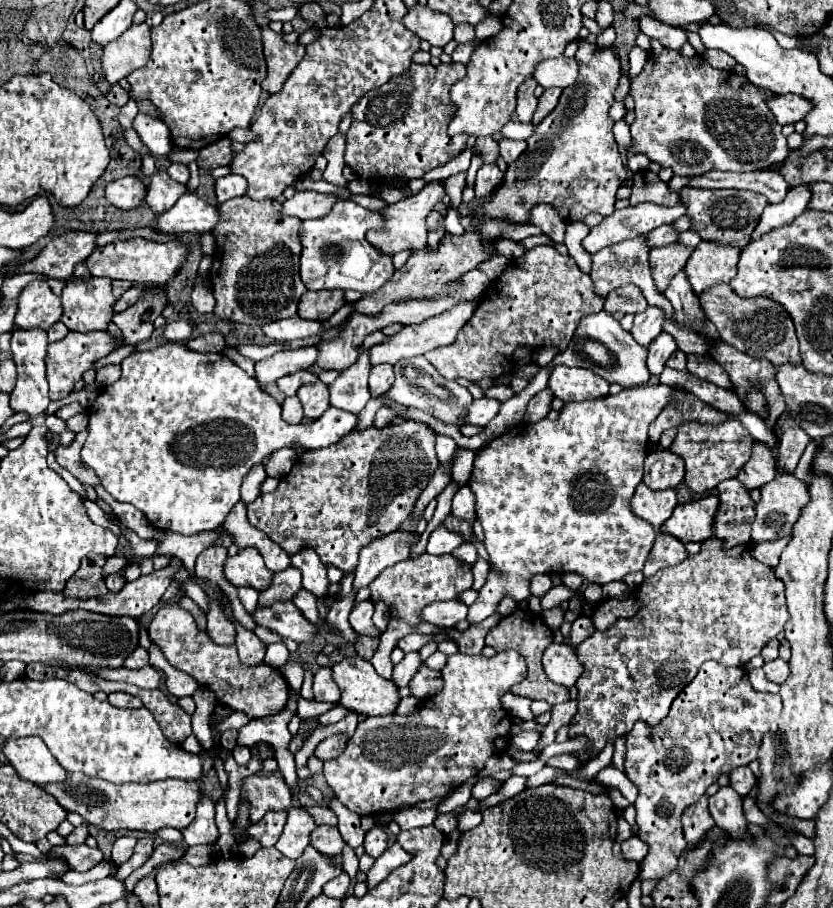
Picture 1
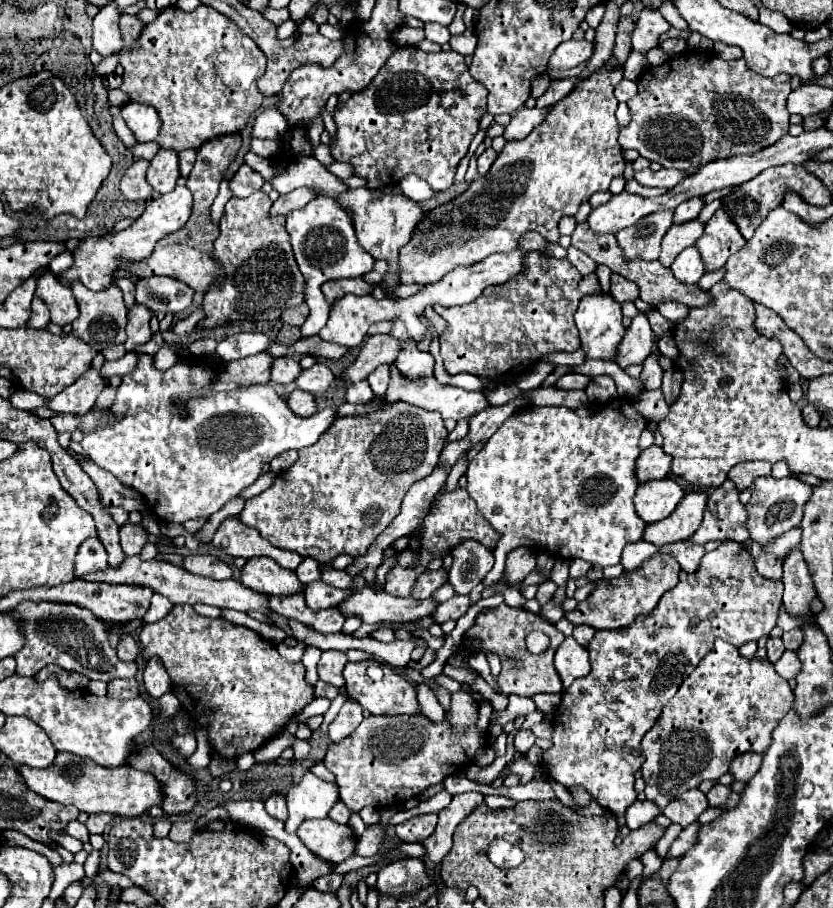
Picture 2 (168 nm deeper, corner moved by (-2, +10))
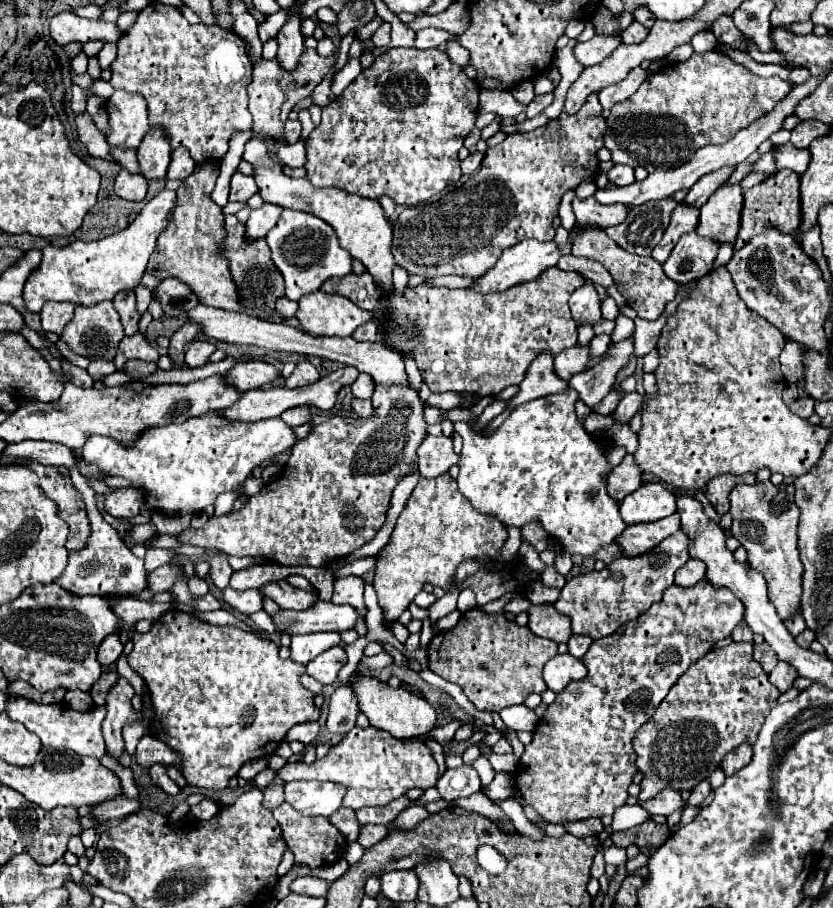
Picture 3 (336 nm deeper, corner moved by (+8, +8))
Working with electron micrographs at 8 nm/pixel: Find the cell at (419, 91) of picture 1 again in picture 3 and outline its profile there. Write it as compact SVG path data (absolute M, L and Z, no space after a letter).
M388 49L386 53L382 53L380 57L374 59L370 69L364 69L346 89L340 97L336 97L330 105L326 105L322 109L322 123L310 133L308 141L306 141L306 165L304 169L308 171L308 181L316 187L340 187L346 189L348 193L356 193L360 197L366 199L380 199L382 195L388 195L396 205L416 205L420 201L430 199L432 195L444 191L446 187L454 185L460 179L460 163L458 163L458 151L464 143L464 137L474 129L474 119L476 119L476 111L478 111L478 93L480 93L480 85L476 81L472 81L470 77L466 77L464 69L456 63L450 61L450 57L438 49Z

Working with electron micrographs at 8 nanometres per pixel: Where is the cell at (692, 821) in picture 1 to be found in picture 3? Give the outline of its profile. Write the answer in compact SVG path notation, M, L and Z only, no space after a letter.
M676 789L660 791L656 797L652 797L652 799L648 799L648 801L642 801L640 805L642 805L650 815L666 815L666 817L668 817L672 811L684 807L682 797L680 797L680 791L676 791Z

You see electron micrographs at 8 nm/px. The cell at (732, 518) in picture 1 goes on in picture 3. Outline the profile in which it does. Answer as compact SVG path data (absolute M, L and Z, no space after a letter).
M674 533L654 549L638 557L618 557L602 571L590 571L572 577L560 591L554 607L572 619L572 631L590 639L602 639L616 633L624 623L640 617L652 603L662 601L664 591L674 583L674 573L688 561L686 533Z

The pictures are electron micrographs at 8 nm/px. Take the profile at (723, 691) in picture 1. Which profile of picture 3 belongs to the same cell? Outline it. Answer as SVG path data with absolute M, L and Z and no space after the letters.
M732 643L728 647L714 649L706 653L700 661L692 663L688 671L670 689L670 693L664 697L656 713L638 729L634 737L634 751L638 755L636 765L638 771L644 773L644 779L640 783L642 791L638 799L652 799L656 793L660 793L660 789L668 787L692 791L694 785L698 785L698 781L708 779L710 773L716 767L720 767L720 761L726 753L730 753L744 741L756 741L760 727L770 709L776 705L778 697L780 691L774 685L770 685L764 669L760 669L760 665L752 659L752 643Z

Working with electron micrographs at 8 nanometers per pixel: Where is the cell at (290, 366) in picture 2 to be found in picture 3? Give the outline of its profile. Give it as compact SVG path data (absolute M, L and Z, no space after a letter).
M246 361L246 363L236 363L230 371L224 373L224 381L238 389L240 393L258 389L278 377L278 371L274 365L264 363L264 361Z

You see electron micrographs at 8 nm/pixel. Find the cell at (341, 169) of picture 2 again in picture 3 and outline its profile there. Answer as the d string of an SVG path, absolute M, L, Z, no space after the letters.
M298 139L294 145L274 145L278 159L288 167L304 167L306 163L306 149L304 139Z

